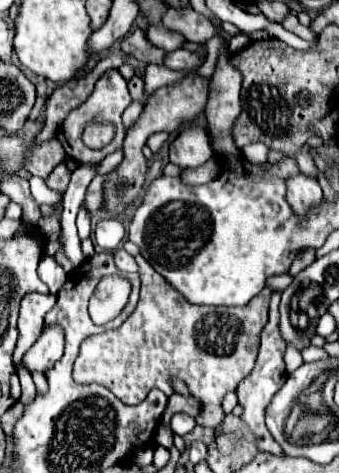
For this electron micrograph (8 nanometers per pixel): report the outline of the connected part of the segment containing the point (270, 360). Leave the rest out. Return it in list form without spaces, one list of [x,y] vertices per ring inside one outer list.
[[[273,292],[271,308],[269,308],[269,320],[267,320],[267,324],[261,332],[261,346],[259,346],[257,364],[255,364],[251,376],[245,378],[237,388],[239,404],[243,408],[243,414],[239,416],[241,422],[249,428],[249,432],[253,432],[257,450],[259,452],[269,452],[269,454],[275,454],[275,456],[283,456],[283,452],[281,452],[281,446],[273,440],[273,436],[269,436],[269,430],[265,426],[265,408],[269,406],[269,400],[273,400],[273,396],[281,390],[281,384],[285,384],[285,380],[287,380],[285,362],[283,362],[285,340],[281,338],[281,332],[279,332],[279,300],[281,300],[281,292]]]

